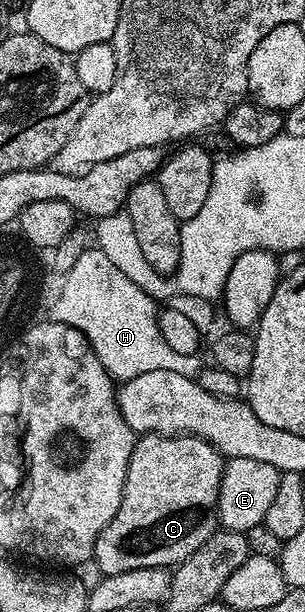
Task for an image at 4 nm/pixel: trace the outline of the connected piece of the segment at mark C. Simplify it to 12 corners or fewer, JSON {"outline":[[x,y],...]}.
{"outline":[[140,435],[103,575],[170,569],[220,527],[225,457]]}

